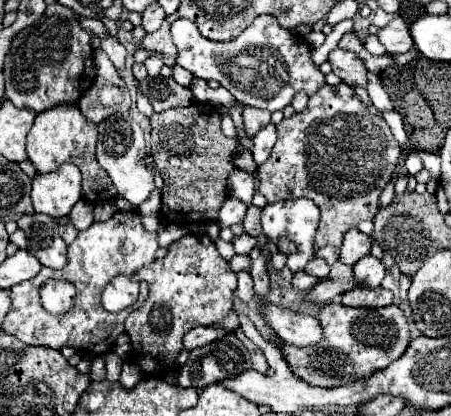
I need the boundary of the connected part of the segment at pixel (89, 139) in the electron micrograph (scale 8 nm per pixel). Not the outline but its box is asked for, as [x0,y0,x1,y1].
[26,105,112,205]

